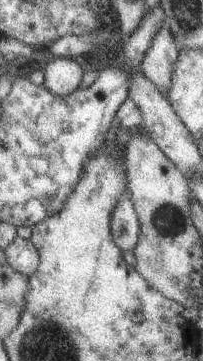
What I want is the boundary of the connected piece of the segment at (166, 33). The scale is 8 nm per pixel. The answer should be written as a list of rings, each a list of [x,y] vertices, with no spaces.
[[[167,19],[163,28],[154,36],[141,67],[165,96],[172,89],[174,68],[181,50]]]

